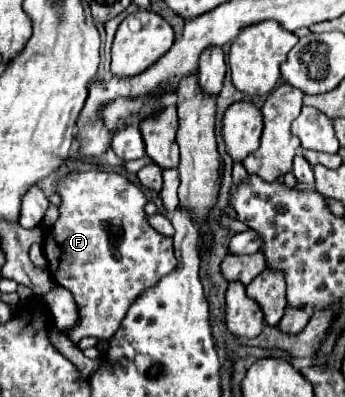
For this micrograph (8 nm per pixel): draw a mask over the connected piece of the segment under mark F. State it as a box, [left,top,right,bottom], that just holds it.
[43,170,177,346]

